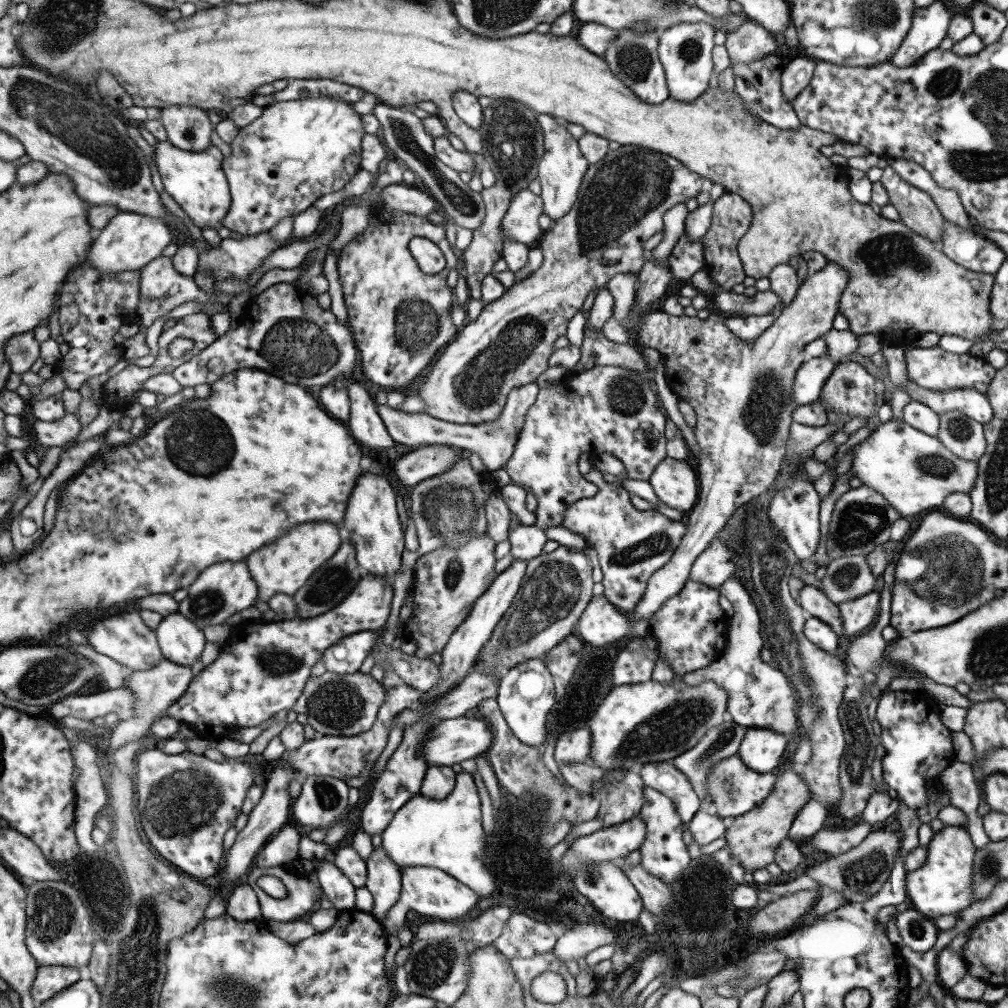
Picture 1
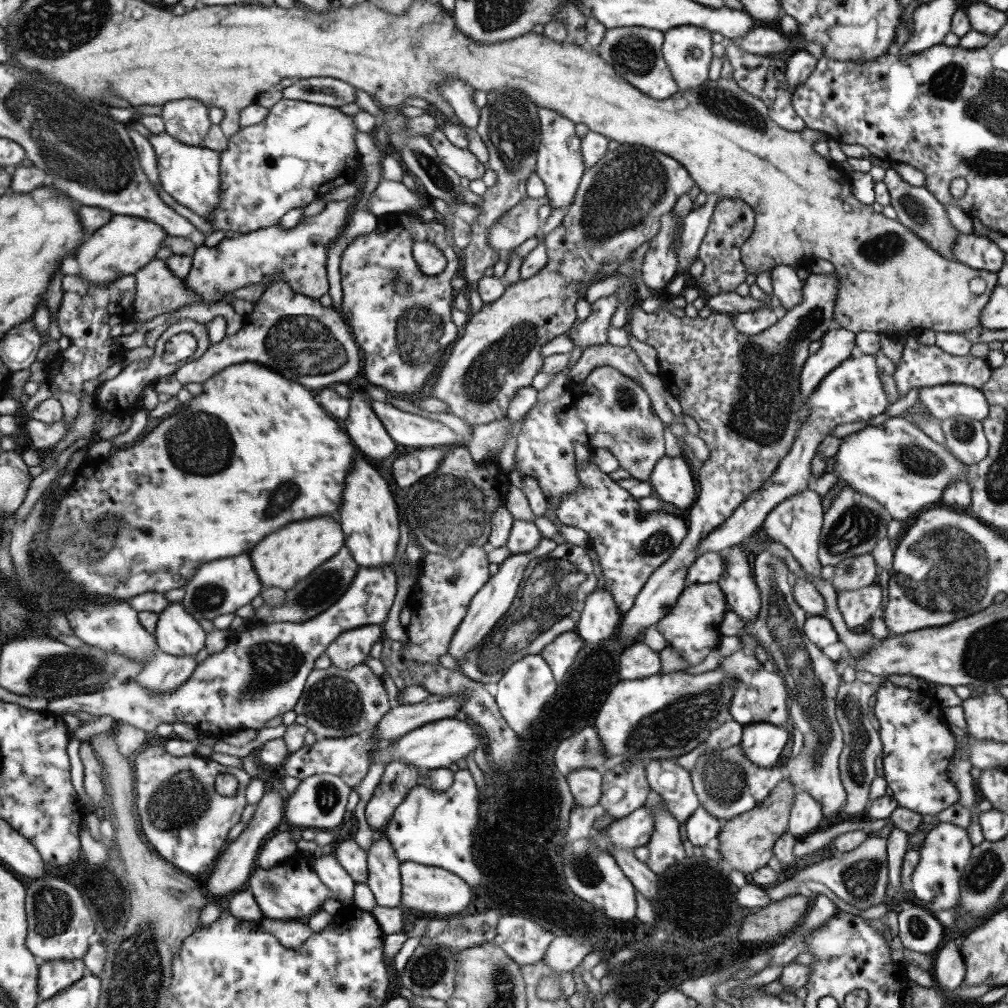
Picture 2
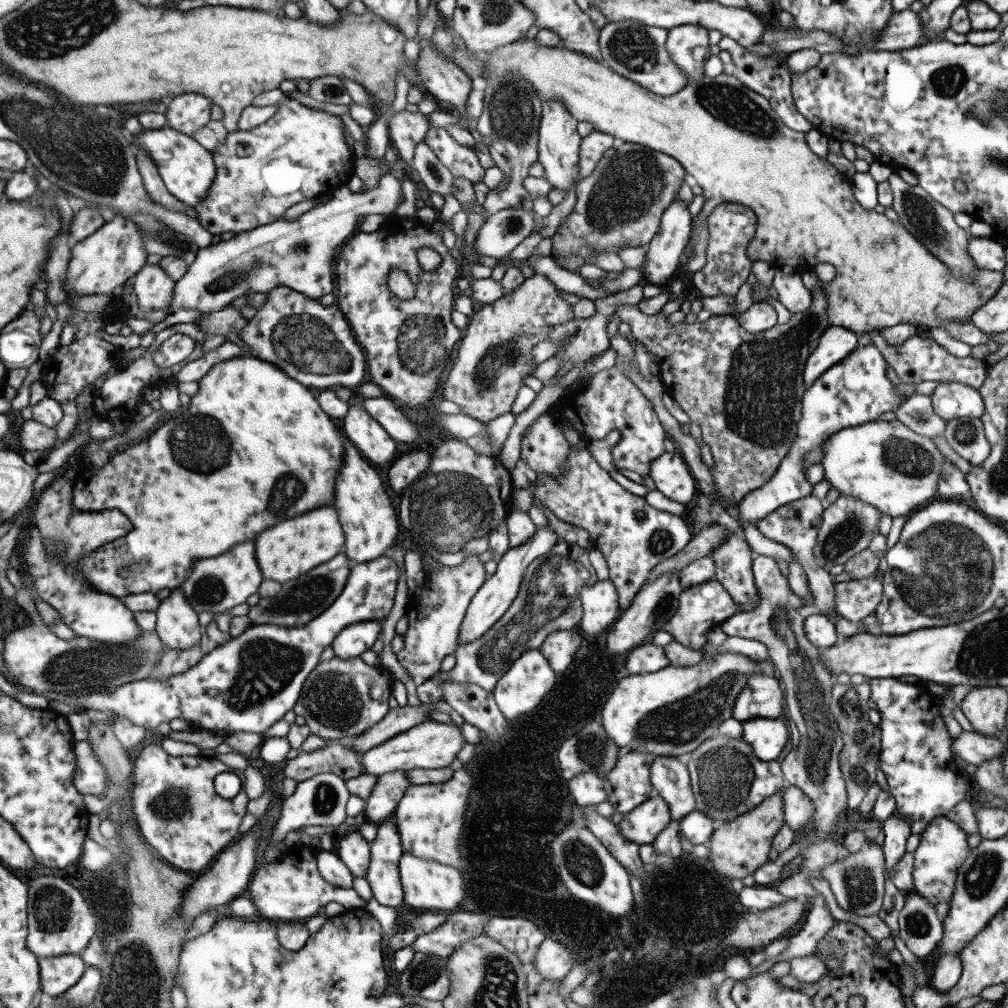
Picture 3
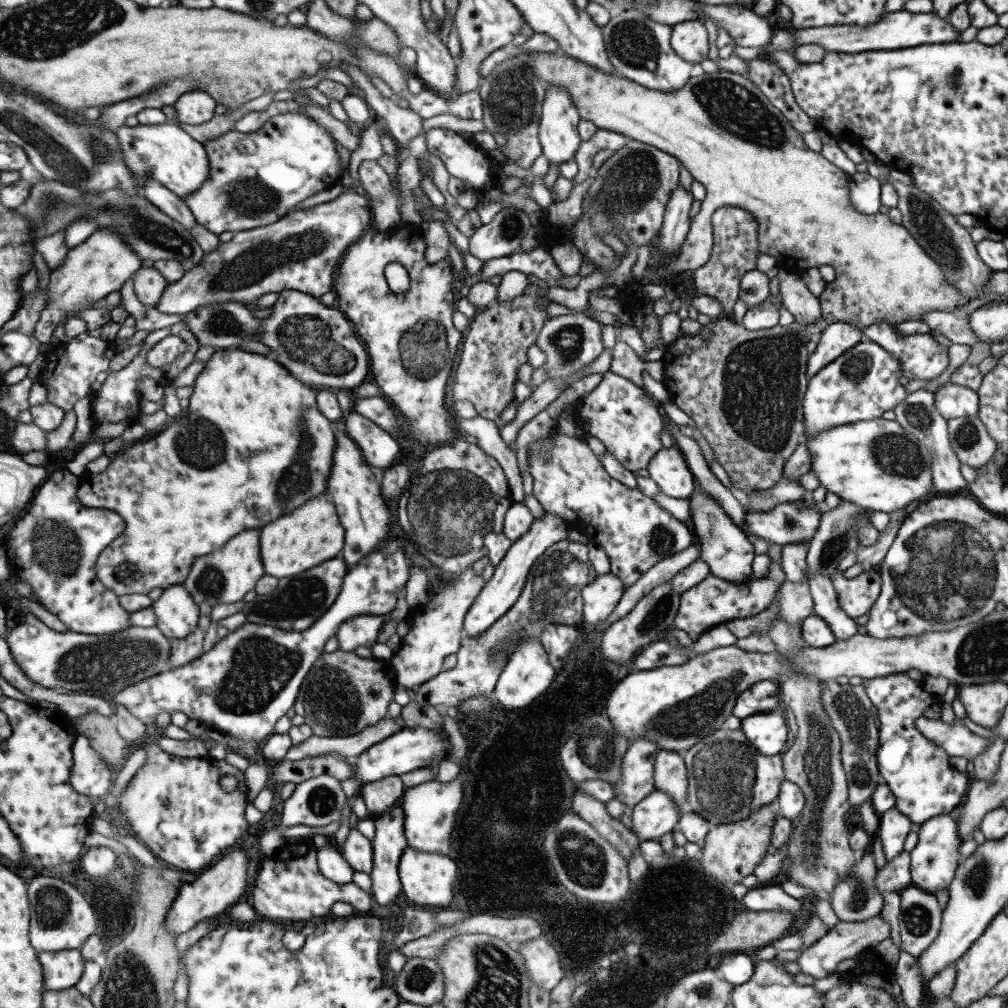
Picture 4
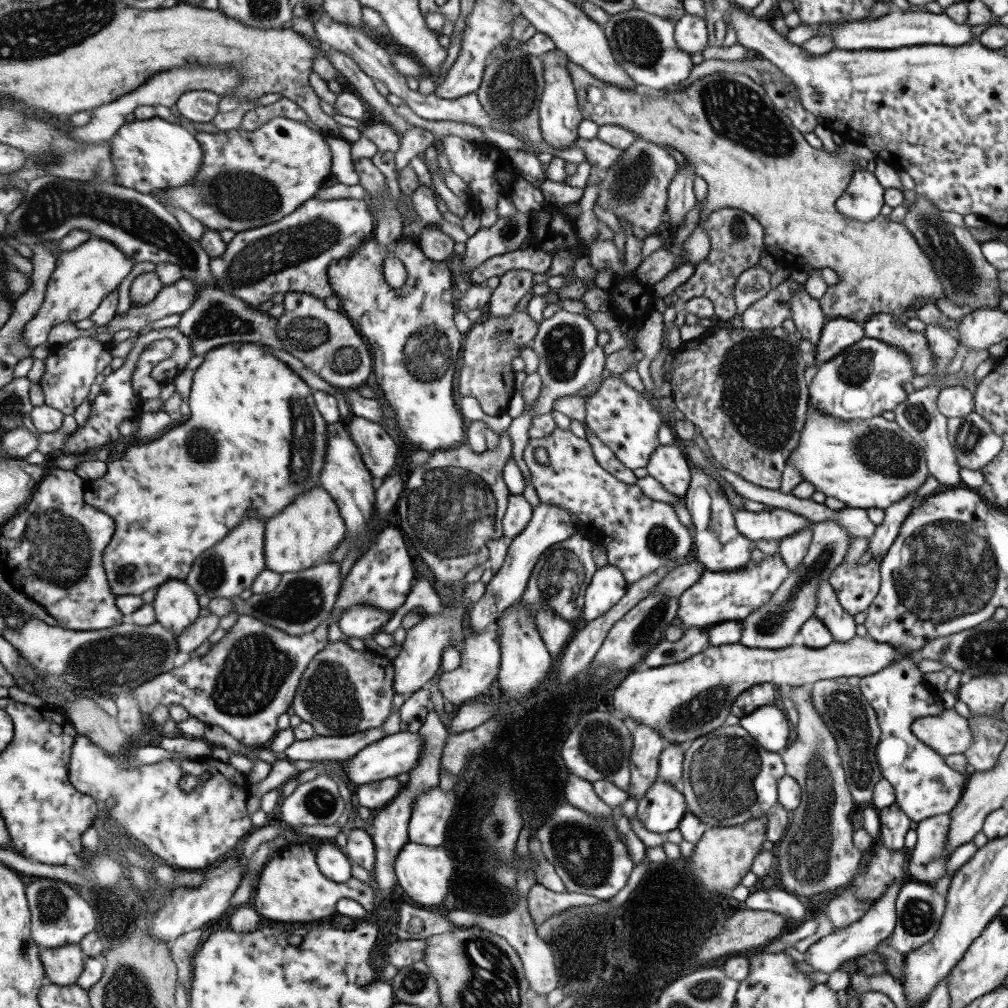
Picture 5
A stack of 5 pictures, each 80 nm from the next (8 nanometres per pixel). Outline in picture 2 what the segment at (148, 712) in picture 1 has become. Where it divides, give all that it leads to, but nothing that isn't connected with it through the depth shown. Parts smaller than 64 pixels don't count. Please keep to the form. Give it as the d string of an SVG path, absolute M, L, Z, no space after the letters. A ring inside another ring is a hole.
M159 652L146 664L135 682L153 693L171 693L185 684L195 667L195 656L175 656Z

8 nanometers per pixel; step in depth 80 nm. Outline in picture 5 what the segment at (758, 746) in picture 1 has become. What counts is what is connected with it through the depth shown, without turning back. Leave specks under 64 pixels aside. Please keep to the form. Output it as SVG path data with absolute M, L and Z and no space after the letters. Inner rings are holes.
M773 704L757 707L742 716L738 725L766 751L779 753L787 746L790 722L785 712Z

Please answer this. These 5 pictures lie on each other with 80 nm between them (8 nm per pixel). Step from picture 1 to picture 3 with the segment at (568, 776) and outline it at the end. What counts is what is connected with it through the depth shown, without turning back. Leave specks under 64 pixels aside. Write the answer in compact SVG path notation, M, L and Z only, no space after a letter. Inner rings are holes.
M582 772L567 780L566 785L577 806L597 805L606 800L603 778L592 772Z

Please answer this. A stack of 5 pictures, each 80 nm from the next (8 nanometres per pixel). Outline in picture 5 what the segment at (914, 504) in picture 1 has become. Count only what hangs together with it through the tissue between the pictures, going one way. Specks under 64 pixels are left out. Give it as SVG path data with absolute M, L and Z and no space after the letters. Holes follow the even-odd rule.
M811 405L806 407L805 420L800 430L798 441L786 458L785 466L787 467L789 464L799 472L799 476L802 480L811 484L817 492L821 492L821 494L825 496L831 496L831 498L837 498L839 502L843 502L845 507L864 509L878 508L883 510L890 504L896 503L897 500L903 498L905 495L915 493L921 484L923 484L928 473L923 449L895 421L887 421L883 419L881 415L865 420L839 420L834 416L829 416L828 414L814 409Z

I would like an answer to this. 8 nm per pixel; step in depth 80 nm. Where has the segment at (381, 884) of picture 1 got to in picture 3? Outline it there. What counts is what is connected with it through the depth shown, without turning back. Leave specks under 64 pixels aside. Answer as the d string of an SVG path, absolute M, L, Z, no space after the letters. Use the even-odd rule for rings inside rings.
M392 819L376 824L376 836L370 843L370 859L365 873L372 897L381 906L399 906L402 886L398 875L398 860L402 855L401 839Z

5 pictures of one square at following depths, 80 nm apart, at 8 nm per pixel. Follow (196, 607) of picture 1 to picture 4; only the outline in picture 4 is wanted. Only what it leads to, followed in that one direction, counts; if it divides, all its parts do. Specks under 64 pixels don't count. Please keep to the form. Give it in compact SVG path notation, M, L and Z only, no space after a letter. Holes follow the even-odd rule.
M249 529L239 532L227 544L223 544L219 552L195 560L195 566L186 576L186 581L181 584L187 592L190 592L195 604L207 602L209 606L216 606L235 603L242 600L246 592L255 588L257 580L264 574L259 559L259 531L260 529Z

